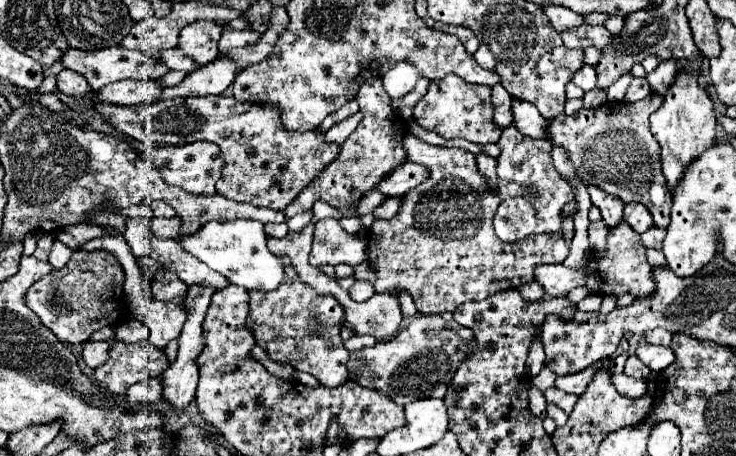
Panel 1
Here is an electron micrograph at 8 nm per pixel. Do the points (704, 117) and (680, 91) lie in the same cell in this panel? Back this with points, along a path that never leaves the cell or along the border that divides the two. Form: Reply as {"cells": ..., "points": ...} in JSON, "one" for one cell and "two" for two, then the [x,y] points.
{"cells":"one","points":[[690,105]]}

